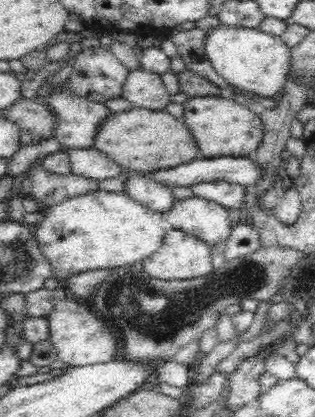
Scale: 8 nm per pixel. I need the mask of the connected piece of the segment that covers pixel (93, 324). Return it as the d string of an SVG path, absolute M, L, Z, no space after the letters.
M73 297L57 300L53 311L46 318L49 326L48 340L57 352L58 361L79 367L107 363L119 355L119 341L114 334L115 331L112 331L111 327L105 327L101 319Z

